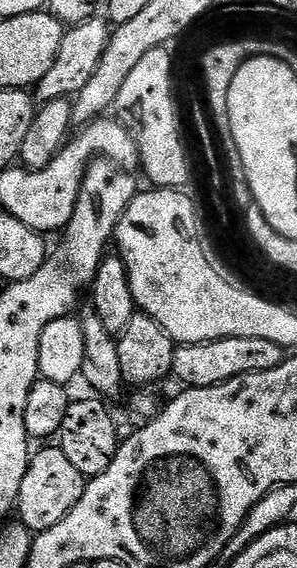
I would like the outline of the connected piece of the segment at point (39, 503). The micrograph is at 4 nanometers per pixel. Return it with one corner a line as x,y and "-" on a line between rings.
51,444
48,450
36,449
32,453
25,472
25,480
21,480
21,492
17,503
18,521
32,532
48,530
53,524
61,524
73,508
81,500
88,479
84,478
77,467
67,459
65,452
58,445

